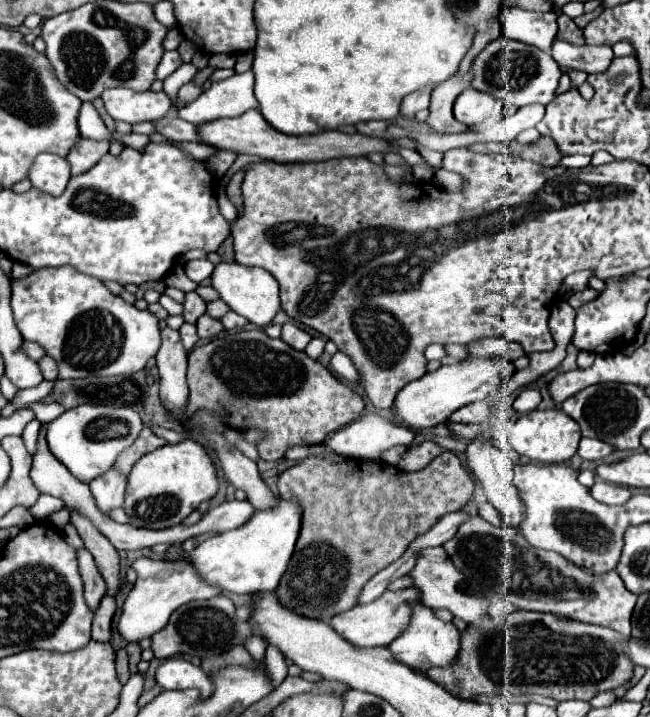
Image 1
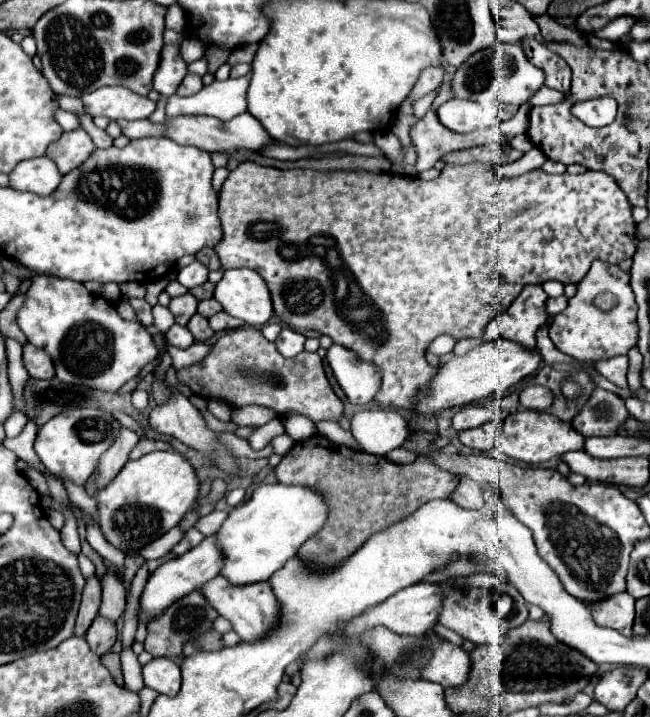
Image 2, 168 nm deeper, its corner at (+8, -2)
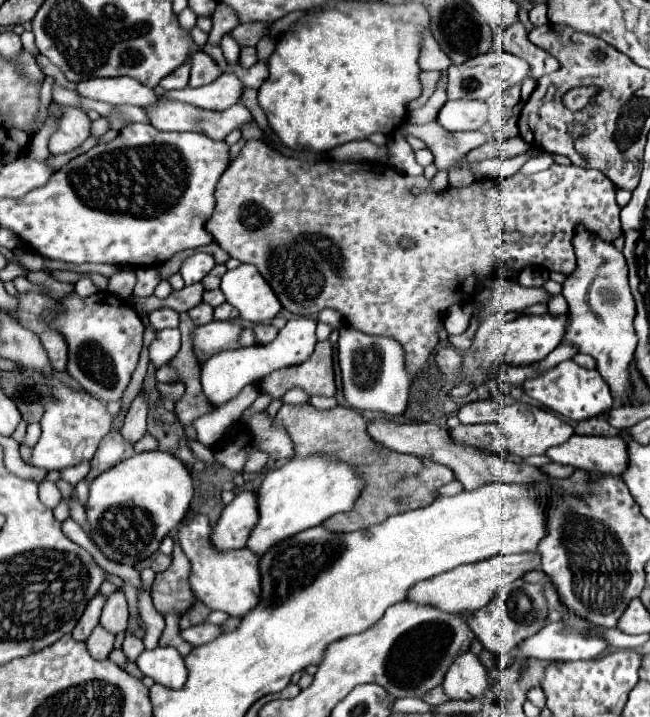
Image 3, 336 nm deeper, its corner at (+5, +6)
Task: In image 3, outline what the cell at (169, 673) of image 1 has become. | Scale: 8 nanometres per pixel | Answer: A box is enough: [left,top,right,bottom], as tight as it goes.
[137,646,187,688]

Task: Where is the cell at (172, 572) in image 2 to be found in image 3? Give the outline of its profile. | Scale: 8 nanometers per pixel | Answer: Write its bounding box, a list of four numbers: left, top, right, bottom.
[211,492,257,552]

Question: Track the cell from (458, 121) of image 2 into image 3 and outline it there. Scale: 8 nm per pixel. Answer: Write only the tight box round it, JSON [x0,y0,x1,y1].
[437,100,487,132]

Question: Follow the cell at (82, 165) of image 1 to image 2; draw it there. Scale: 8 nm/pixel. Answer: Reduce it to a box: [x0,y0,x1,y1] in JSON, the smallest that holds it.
[46,128,94,174]

